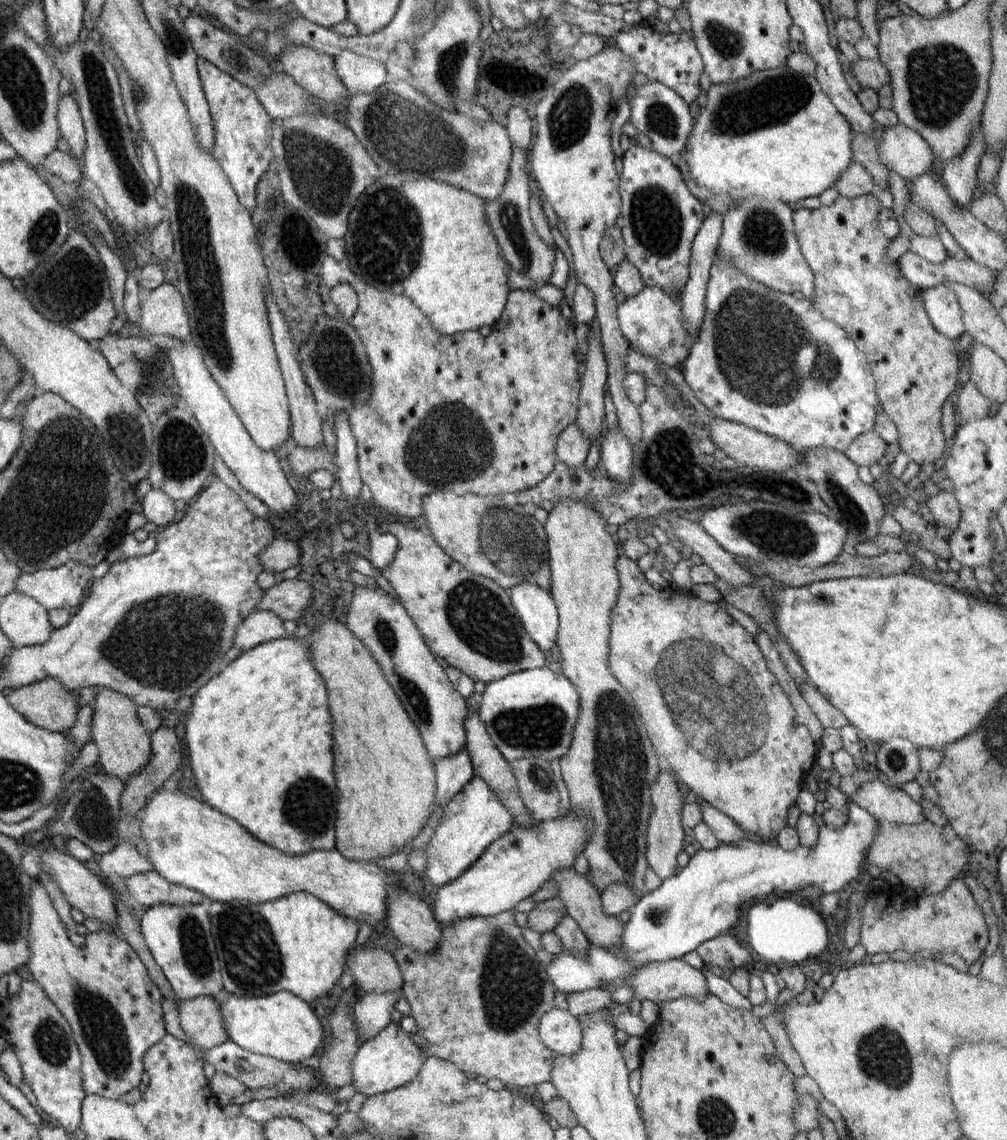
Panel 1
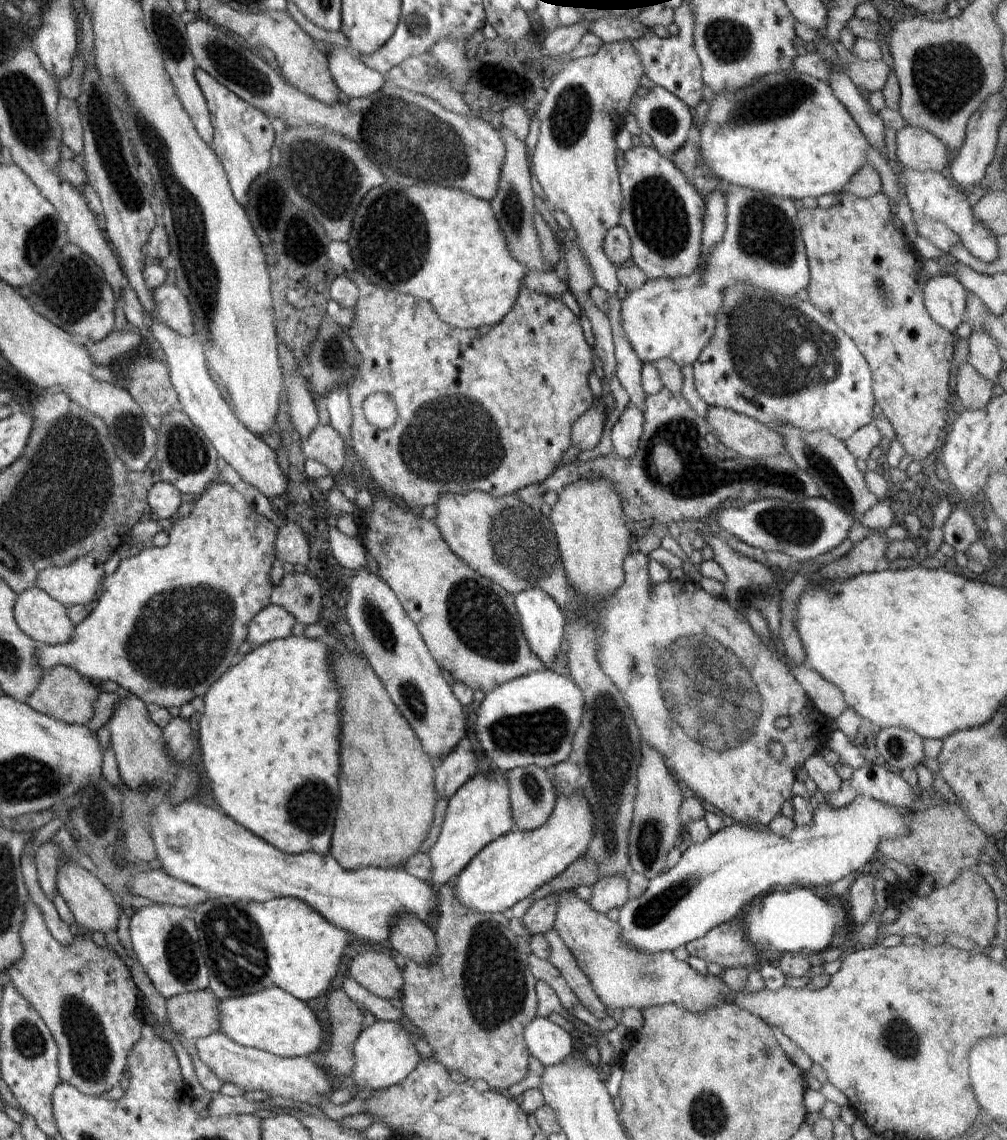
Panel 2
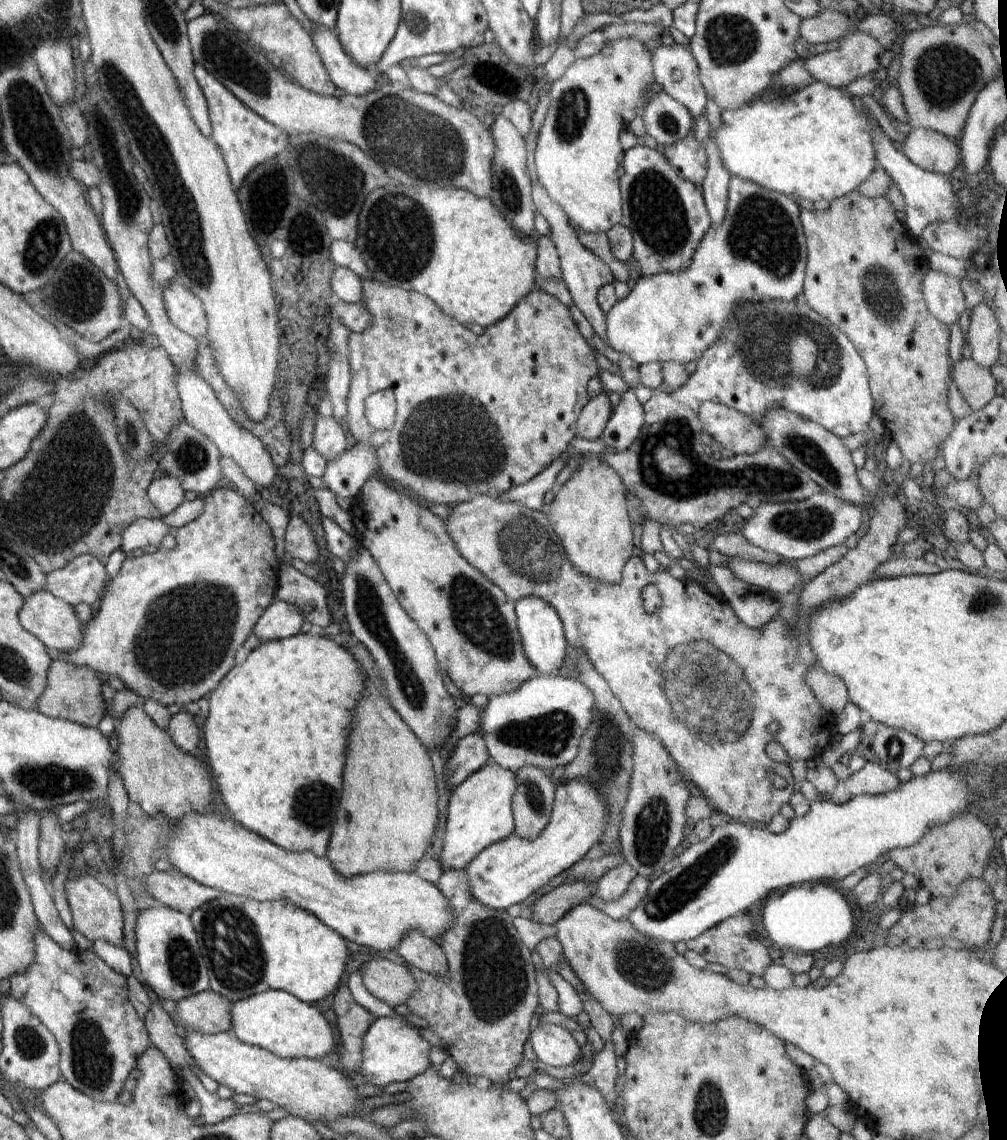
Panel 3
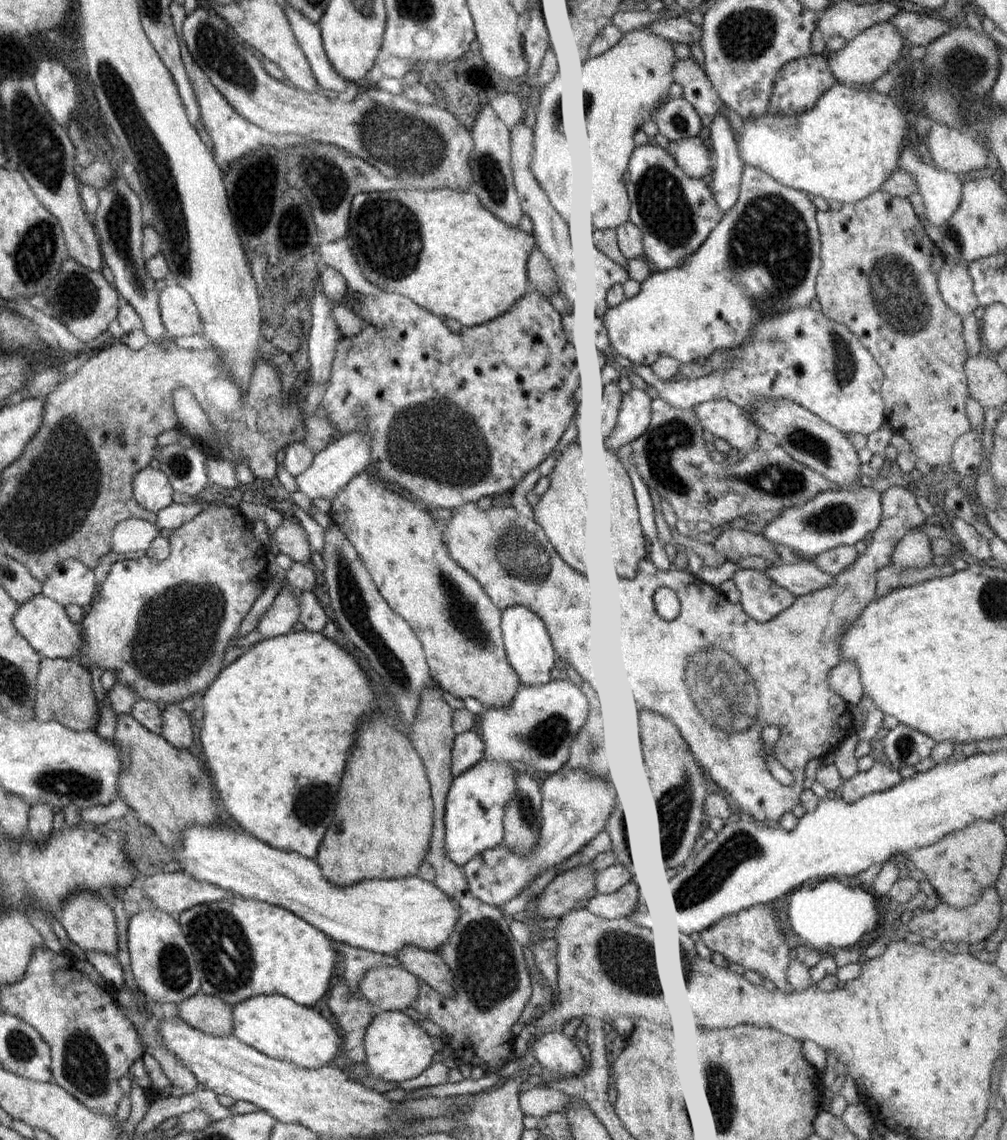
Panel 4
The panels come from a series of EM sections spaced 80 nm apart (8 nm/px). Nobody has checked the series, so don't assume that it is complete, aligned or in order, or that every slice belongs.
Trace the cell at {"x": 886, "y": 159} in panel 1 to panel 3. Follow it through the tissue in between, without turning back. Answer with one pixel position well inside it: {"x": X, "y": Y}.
{"x": 932, "y": 152}

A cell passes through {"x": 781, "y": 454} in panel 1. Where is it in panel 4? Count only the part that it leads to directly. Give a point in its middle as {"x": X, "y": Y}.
{"x": 723, "y": 419}

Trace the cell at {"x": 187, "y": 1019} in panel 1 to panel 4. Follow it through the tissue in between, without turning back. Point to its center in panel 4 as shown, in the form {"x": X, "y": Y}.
{"x": 201, "y": 1011}

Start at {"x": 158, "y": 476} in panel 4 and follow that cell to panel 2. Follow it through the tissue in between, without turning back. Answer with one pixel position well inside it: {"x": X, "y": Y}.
{"x": 164, "y": 500}

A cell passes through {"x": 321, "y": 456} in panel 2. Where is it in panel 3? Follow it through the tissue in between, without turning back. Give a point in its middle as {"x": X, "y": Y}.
{"x": 328, "y": 438}

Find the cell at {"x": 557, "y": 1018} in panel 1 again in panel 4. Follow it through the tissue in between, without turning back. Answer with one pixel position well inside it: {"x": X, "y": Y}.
{"x": 555, "y": 1051}

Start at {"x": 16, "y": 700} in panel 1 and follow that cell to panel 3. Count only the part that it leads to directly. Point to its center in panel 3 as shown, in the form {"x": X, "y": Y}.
{"x": 73, "y": 693}

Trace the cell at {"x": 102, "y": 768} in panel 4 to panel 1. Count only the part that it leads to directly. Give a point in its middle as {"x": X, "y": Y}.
{"x": 6, "y": 766}

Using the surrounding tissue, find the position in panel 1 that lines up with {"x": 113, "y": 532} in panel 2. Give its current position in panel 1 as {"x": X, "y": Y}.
{"x": 107, "y": 535}

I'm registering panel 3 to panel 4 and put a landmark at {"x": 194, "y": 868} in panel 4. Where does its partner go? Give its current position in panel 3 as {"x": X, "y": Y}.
{"x": 203, "y": 867}

